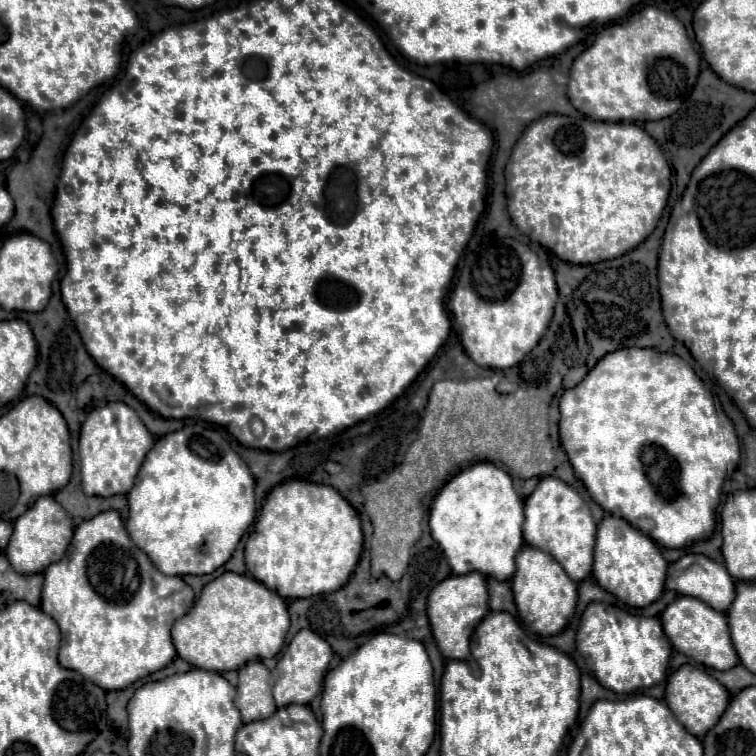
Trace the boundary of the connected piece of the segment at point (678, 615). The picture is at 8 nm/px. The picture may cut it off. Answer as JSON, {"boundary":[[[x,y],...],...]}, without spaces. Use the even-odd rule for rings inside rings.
{"boundary":[[[678,596],[662,612],[660,620],[662,620],[664,632],[670,638],[674,650],[678,650],[714,670],[730,670],[738,664],[738,656],[736,656],[736,650],[730,640],[726,616],[722,612],[716,612],[714,608],[708,608],[708,604],[704,604],[702,600],[696,600],[690,596]]]}

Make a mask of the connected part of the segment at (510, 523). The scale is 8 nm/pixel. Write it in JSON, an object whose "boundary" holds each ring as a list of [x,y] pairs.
{"boundary":[[[480,462],[474,464],[460,474],[456,474],[434,498],[430,508],[430,532],[432,538],[442,546],[448,564],[454,574],[480,572],[484,576],[496,580],[510,580],[512,572],[516,572],[516,552],[524,546],[522,540],[522,522],[524,522],[524,500],[516,494],[512,478],[498,466]]]}

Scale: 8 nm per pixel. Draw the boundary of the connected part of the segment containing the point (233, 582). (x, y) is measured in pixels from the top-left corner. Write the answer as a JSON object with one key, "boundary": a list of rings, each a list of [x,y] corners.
{"boundary":[[[224,572],[204,586],[192,610],[172,626],[172,642],[182,660],[194,668],[228,672],[250,660],[274,658],[282,646],[290,618],[286,602],[250,576]]]}

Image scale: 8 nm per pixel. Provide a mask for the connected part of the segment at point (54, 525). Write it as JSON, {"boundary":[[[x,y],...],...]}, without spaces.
{"boundary":[[[42,496],[40,500],[36,500],[36,504],[32,504],[32,508],[28,508],[28,512],[24,512],[24,516],[16,518],[14,534],[6,548],[6,556],[18,574],[42,574],[48,564],[64,556],[72,540],[72,532],[74,522],[66,514],[66,510],[52,496]]]}

